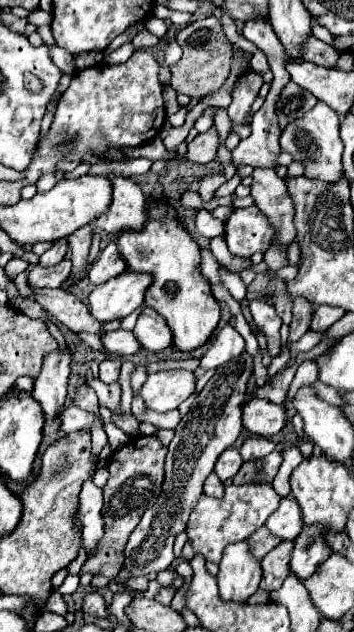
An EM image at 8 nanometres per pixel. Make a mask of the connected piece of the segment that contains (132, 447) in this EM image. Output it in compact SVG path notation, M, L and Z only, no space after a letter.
M138 435L118 449L110 459L110 479L104 487L104 537L98 545L98 555L92 555L80 573L98 573L106 577L116 577L124 563L124 547L128 535L140 523L146 507L152 507L162 493L164 483L164 457L166 447L158 441L156 435Z

